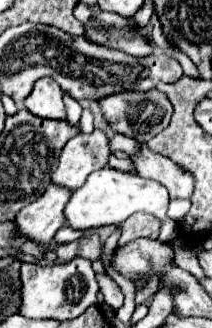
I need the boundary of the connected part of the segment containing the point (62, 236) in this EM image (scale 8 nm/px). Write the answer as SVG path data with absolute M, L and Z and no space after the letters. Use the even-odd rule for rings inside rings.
M65 224L63 228L59 228L59 232L57 232L57 242L59 244L63 244L63 242L71 242L71 240L77 240L77 238L81 238L85 232L83 230L75 230L75 228L71 228Z

